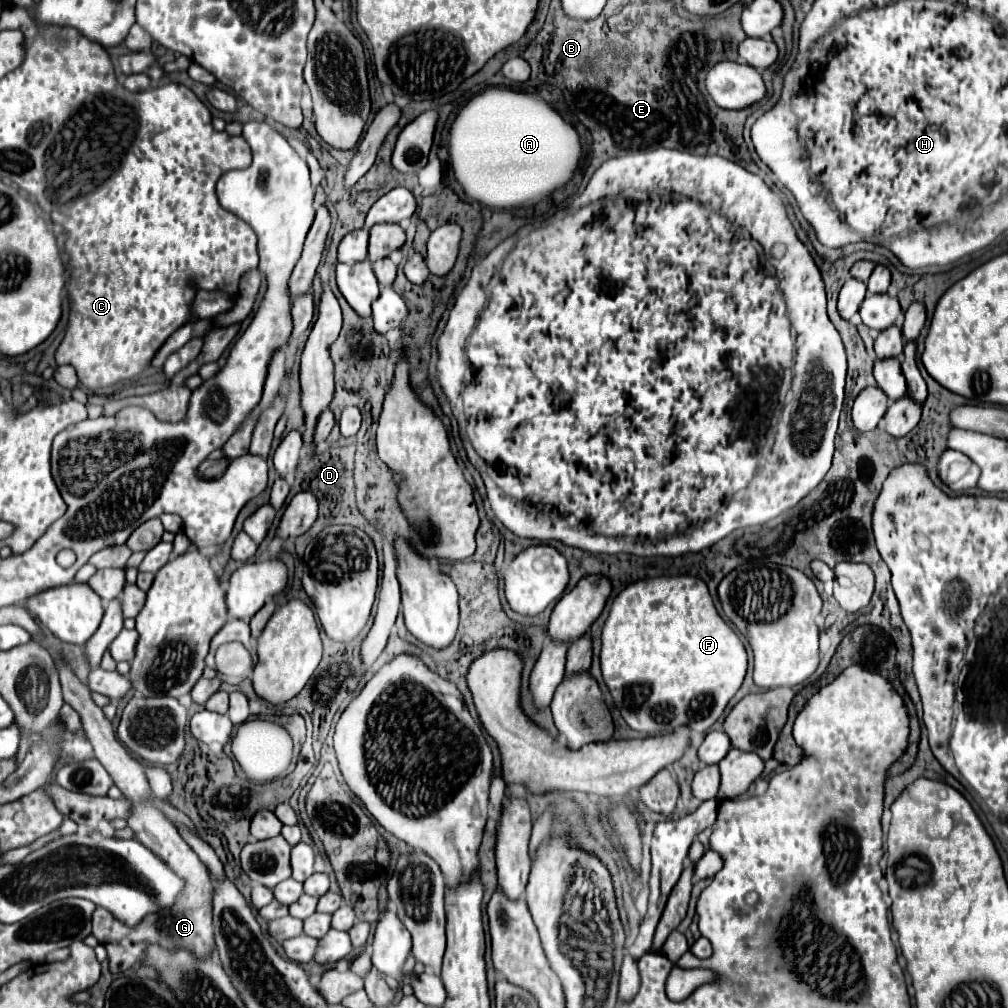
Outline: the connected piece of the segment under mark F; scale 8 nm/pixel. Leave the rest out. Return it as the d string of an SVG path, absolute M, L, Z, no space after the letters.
M661 576L627 586L615 598L601 638L603 680L623 720L643 734L667 734L685 724L693 732L707 732L747 672L743 642L717 614L705 582L693 576Z

